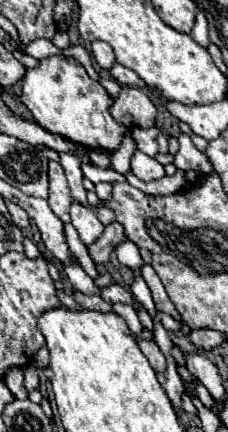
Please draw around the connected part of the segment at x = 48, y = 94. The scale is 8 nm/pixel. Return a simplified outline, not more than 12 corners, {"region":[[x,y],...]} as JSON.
{"region":[[63,55],[27,69],[21,99],[41,127],[115,151],[129,133],[111,95]]}

